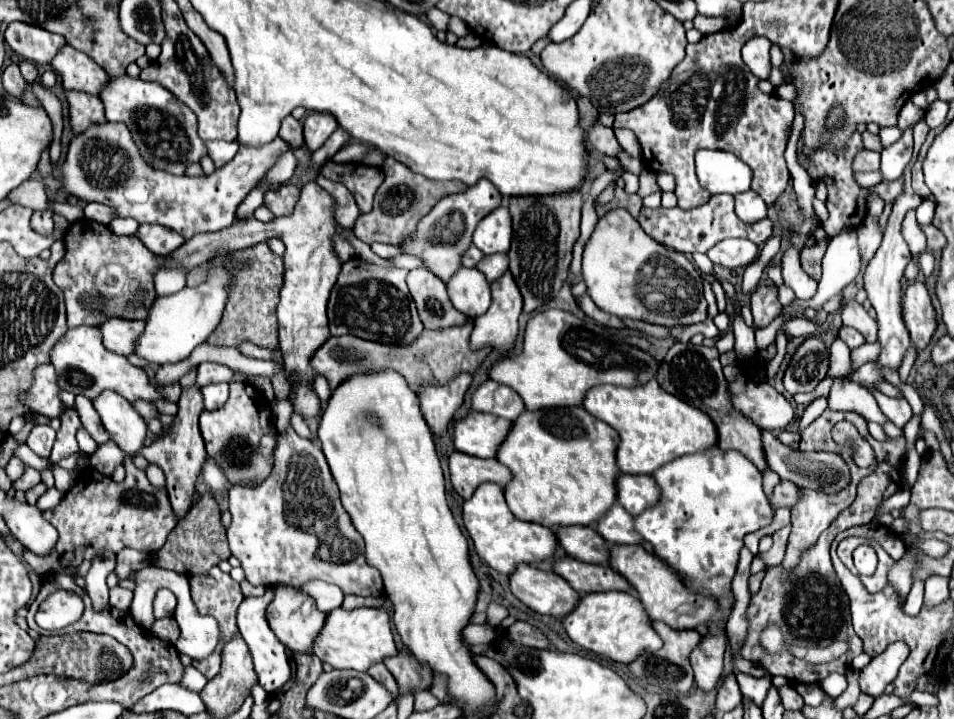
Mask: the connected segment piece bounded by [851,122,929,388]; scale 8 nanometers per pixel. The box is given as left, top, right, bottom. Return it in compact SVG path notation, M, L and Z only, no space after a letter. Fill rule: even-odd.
M921 122L913 128L913 155L910 163L905 167L903 172L903 178L905 181L905 192L895 200L893 204L893 210L891 210L891 216L889 216L889 222L887 222L887 228L885 228L885 234L883 234L883 242L877 250L877 254L871 258L871 262L867 264L867 270L865 270L865 292L867 292L867 298L871 302L871 306L875 308L877 312L877 324L879 324L879 344L881 344L881 356L875 360L875 362L867 362L863 364L851 380L859 382L859 384L867 384L871 388L875 388L875 382L877 378L881 376L881 372L877 370L877 364L883 364L883 366L889 366L889 368L899 368L901 360L903 360L903 354L905 350L909 348L911 340L909 340L909 330L905 328L905 322L903 322L903 316L901 316L901 278L903 278L903 270L905 266L909 264L909 260L913 258L911 252L909 252L909 246L907 242L903 240L903 234L901 234L901 222L905 218L905 214L913 208L917 208L923 198L919 198L915 194L911 186L912 167L917 160L917 156L920 152L923 142L927 137L927 124Z

